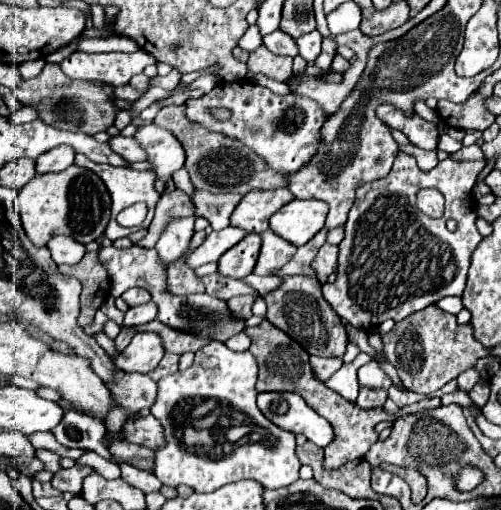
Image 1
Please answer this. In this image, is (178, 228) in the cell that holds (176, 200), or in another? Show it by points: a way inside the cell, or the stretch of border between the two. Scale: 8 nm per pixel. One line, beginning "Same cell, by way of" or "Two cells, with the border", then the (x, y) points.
Two cells, with the border (155, 248), (158, 238), (161, 236), (162, 230), (166, 227), (166, 222), (169, 222), (174, 218), (194, 216)

